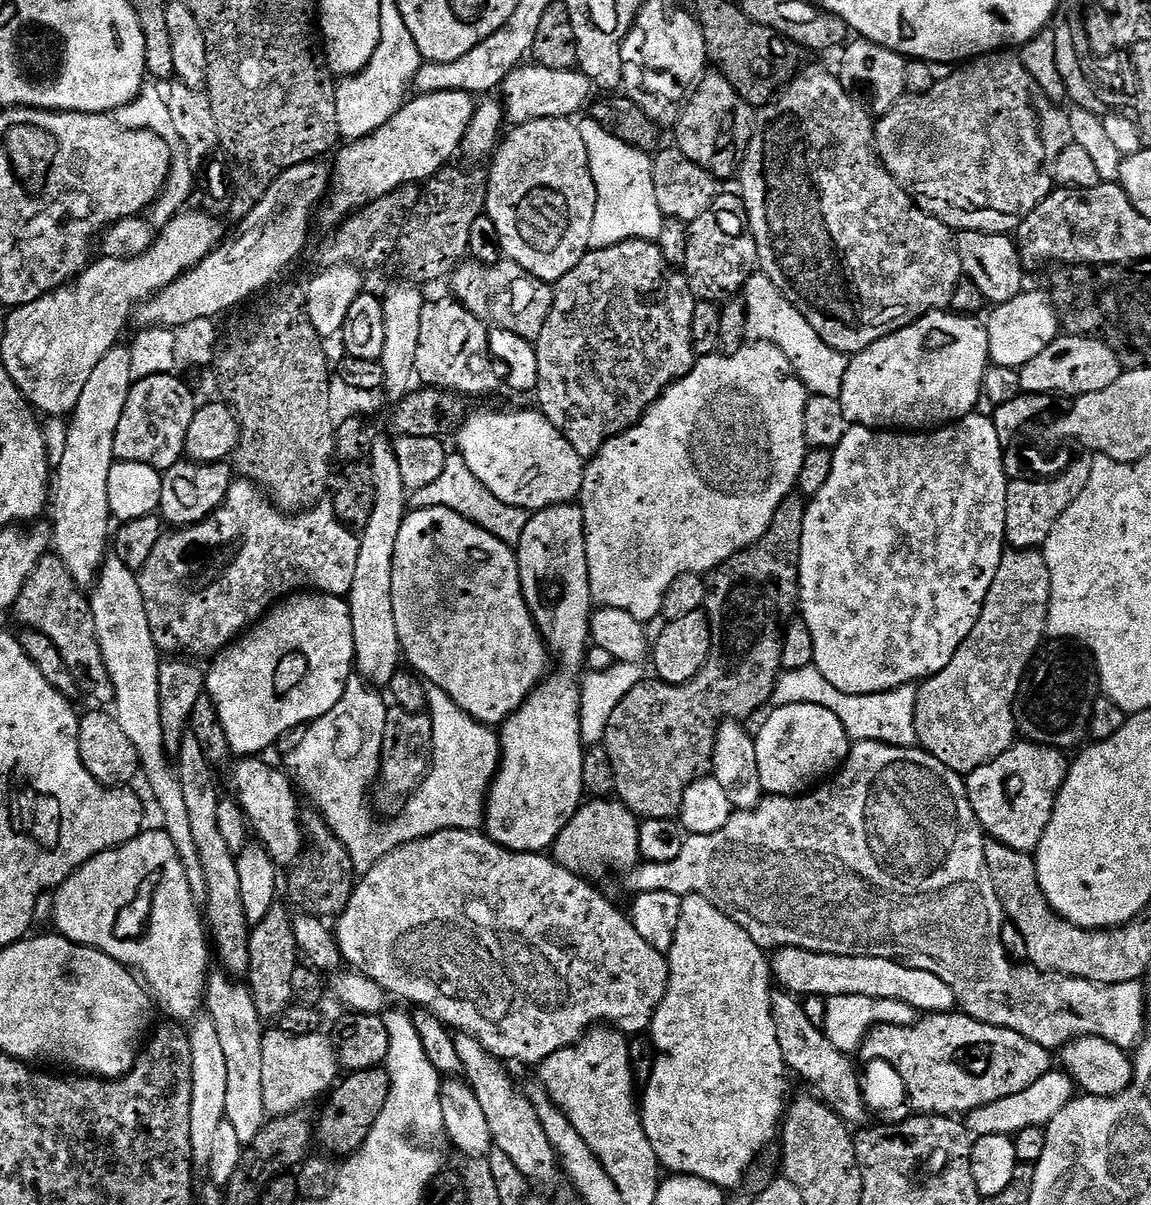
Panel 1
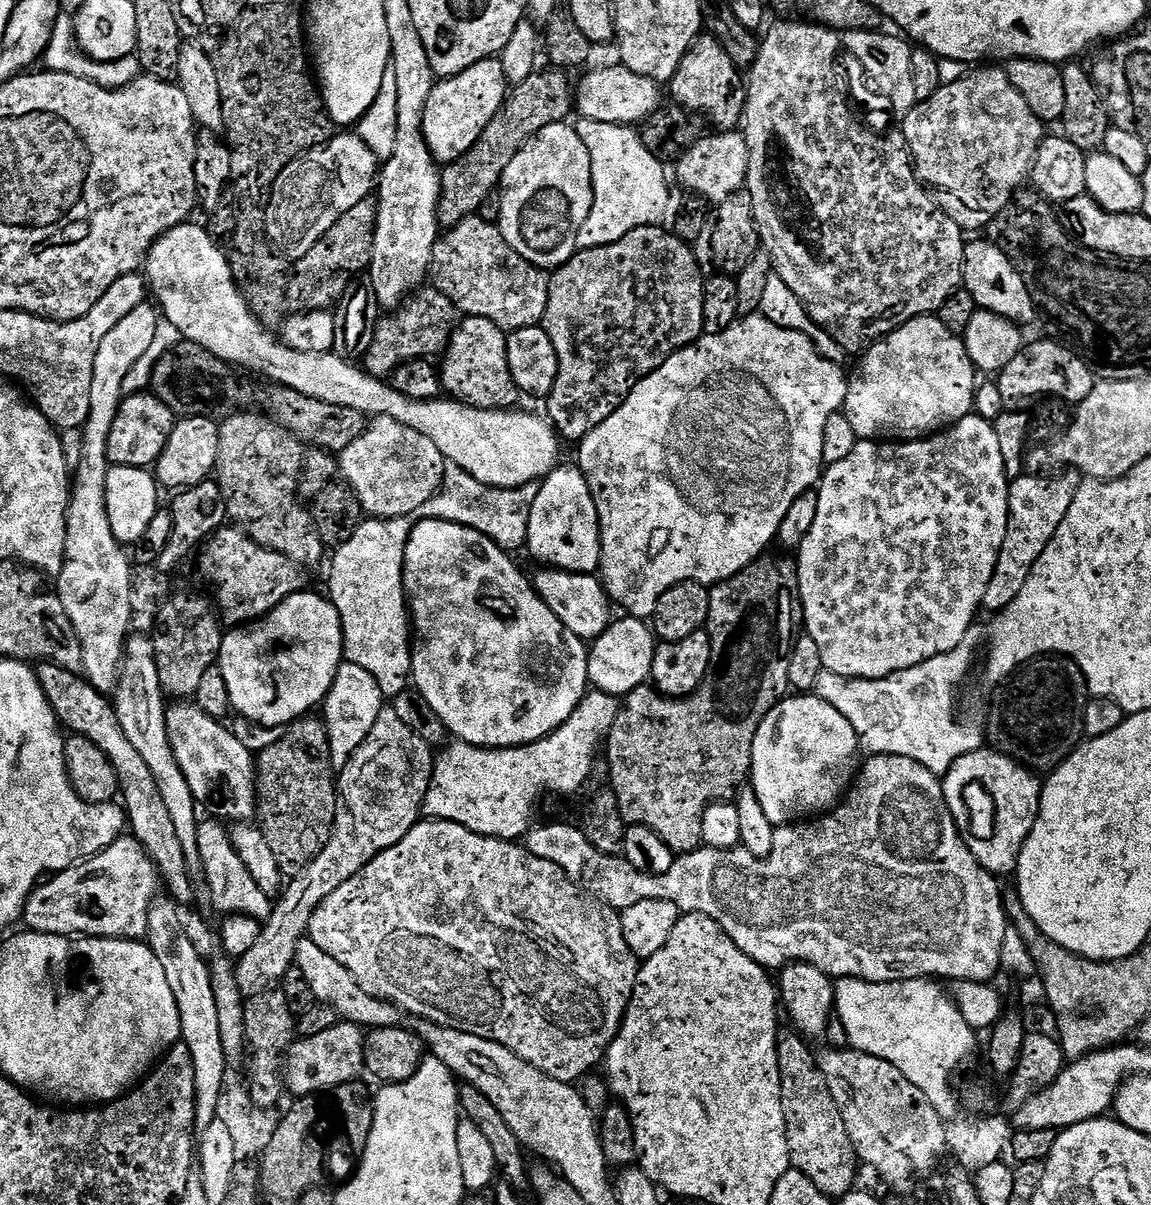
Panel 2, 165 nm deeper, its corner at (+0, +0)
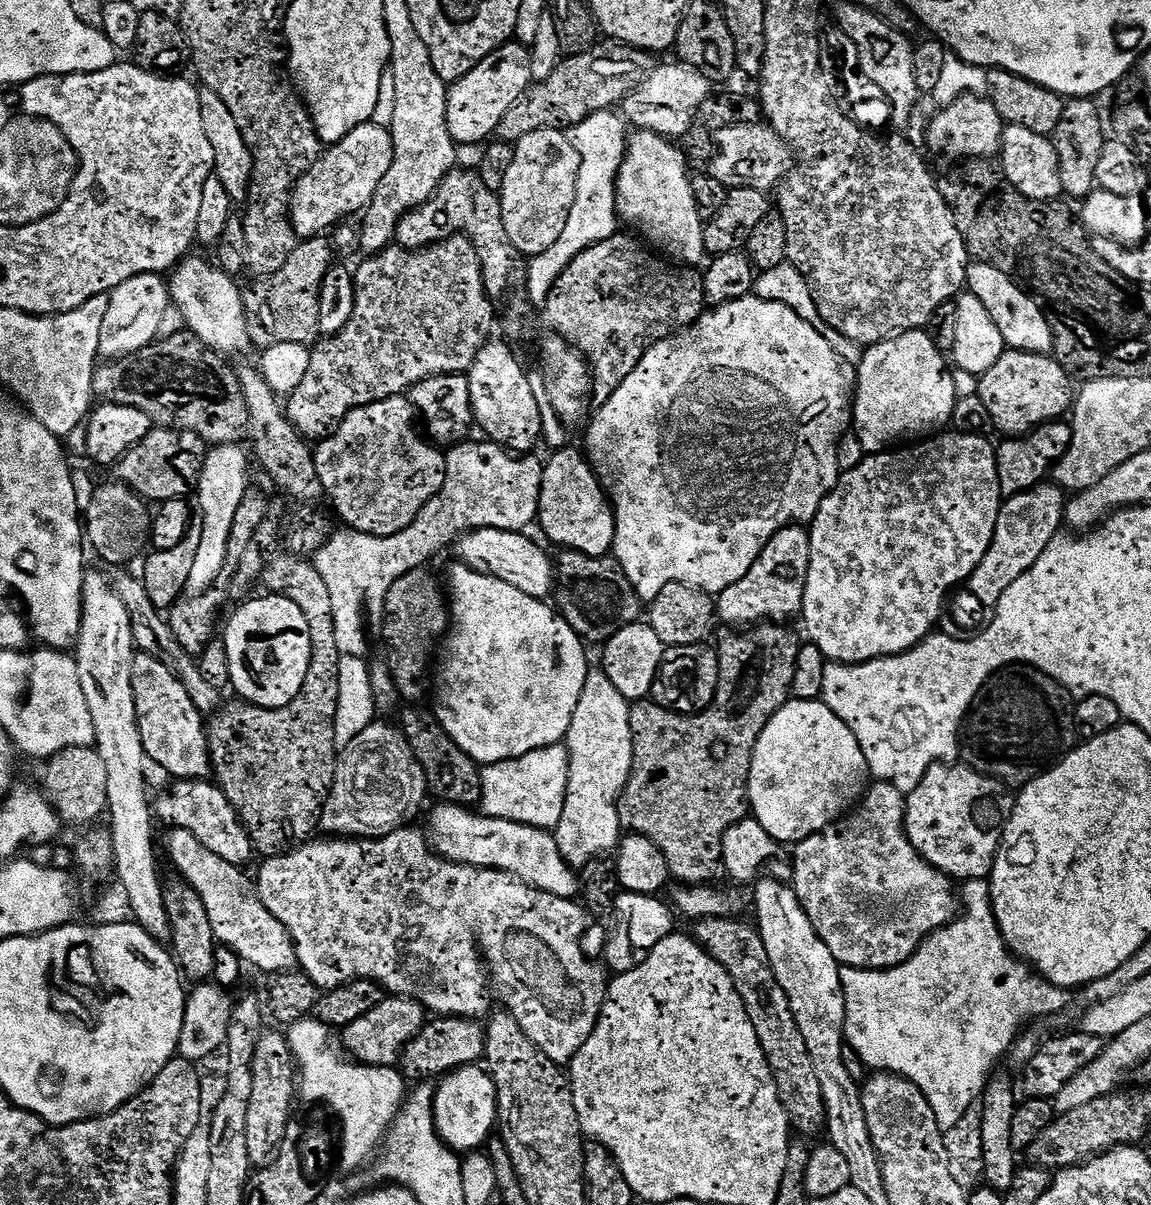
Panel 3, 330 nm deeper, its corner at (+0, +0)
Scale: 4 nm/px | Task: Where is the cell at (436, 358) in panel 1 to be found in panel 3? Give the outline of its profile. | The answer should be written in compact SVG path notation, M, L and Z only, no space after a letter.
M491 339L478 354L474 364L469 369L469 390L472 398L475 421L482 424L487 430L487 436L493 443L505 446L509 451L516 454L528 454L534 449L533 446L542 438L542 418L540 406L528 382L525 367L521 367L511 348L504 342Z

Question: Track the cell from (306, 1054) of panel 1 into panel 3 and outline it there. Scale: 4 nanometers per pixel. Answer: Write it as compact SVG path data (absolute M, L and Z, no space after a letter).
M386 998L382 1006L374 1006L370 1014L343 1029L342 1048L353 1061L374 1067L395 1068L401 1063L408 1045L423 1032L425 1023L426 1009L417 1000Z

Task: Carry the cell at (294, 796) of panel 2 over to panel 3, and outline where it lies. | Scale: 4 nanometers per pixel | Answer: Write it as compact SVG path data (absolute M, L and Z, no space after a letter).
M291 552L279 553L267 561L261 583L271 595L290 598L306 614L311 638L310 670L306 670L306 682L300 693L281 708L260 708L247 702L225 703L211 717L207 730L208 755L214 776L216 772L215 783L229 799L230 806L239 813L240 823L247 828L255 851L267 858L290 852L301 844L309 843L317 835L324 806L332 793L336 777L338 745L334 722L338 710L338 666L341 654L337 645L330 591L311 559Z

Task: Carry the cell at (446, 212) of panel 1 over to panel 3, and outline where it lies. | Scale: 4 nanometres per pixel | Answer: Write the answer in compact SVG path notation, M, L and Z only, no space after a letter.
M600 42L588 52L561 59L550 78L533 83L524 96L518 98L518 102L514 102L514 106L506 112L506 118L502 118L498 129L499 139L515 142L526 138L526 134L534 134L534 130L543 128L568 130L573 124L581 124L583 120L590 118L590 114L615 109L628 95L635 92L638 86L642 86L642 82L650 78L656 67L658 60L653 53L646 52L642 48L631 48L629 44L619 42Z

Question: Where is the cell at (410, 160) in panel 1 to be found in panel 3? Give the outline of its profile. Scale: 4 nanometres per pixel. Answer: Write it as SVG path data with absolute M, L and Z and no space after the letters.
M517 42L496 48L478 66L474 66L464 77L455 81L448 89L448 128L457 145L474 143L483 145L488 135L500 127L506 112L532 87L532 53Z

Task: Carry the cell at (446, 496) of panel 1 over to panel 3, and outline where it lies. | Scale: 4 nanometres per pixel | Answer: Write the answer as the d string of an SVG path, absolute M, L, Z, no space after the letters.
M493 442L486 444L457 443L447 449L446 478L444 489L420 511L418 517L406 526L406 530L388 537L366 535L356 529L337 529L329 541L314 556L313 564L322 574L333 604L334 622L338 650L343 656L363 659L368 653L368 638L362 624L362 610L367 610L376 618L383 615L385 598L391 586L403 574L416 568L425 567L431 556L436 556L444 547L451 545L461 536L476 532L479 528L493 528L507 532L524 532L537 523L540 514L540 491L544 477L544 464L535 460L532 454L513 454L508 448Z

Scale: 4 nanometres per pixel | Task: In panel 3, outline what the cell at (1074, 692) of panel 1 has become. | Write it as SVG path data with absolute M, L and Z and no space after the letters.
M1009 666L995 672L986 681L984 689L977 694L976 701L969 708L958 740L958 756L975 772L993 776L1002 784L1023 786L1051 770L1054 765L1061 764L1072 751L1077 739L1075 736L1078 736L1078 725L1073 693L1036 668Z

